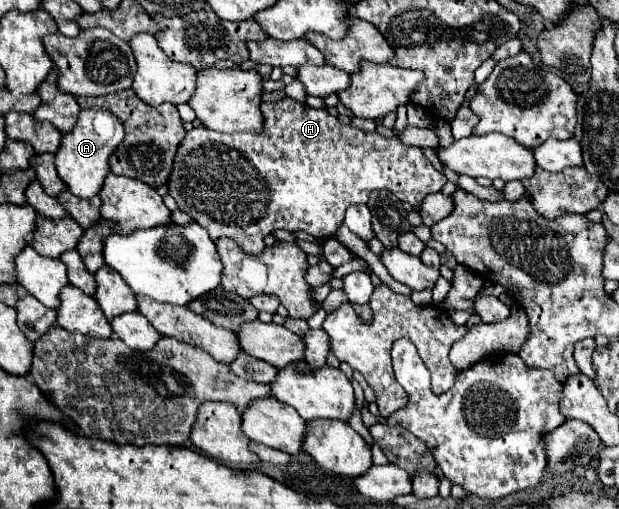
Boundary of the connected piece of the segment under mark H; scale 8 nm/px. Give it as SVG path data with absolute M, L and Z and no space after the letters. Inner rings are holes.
M283 97L281 101L275 101L275 103L261 103L261 111L263 111L263 131L261 133L215 133L211 129L205 129L205 127L197 127L197 129L191 129L183 143L179 145L179 151L175 155L175 163L173 163L173 171L169 175L169 181L167 181L167 189L169 189L169 195L175 199L177 207L185 213L189 213L189 217L199 223L203 229L207 229L207 233L211 235L211 239L219 239L219 237L231 237L235 239L245 253L251 253L251 255L259 255L263 249L265 249L265 243L263 243L263 237L267 233L271 233L273 229L287 229L287 231L297 231L297 229L303 229L307 231L309 235L317 237L317 239L329 239L335 235L337 227L343 223L343 215L347 211L349 205L357 205L357 203L367 203L369 199L369 193L375 191L375 189L387 189L391 193L395 193L397 199L401 201L407 201L411 203L413 207L421 205L421 201L429 195L429 193L437 193L441 191L441 187L447 183L447 177L443 173L439 173L431 161L423 155L423 151L419 147L405 147L403 143L399 143L397 137L381 137L377 131L373 133L365 133L361 129L357 129L355 125L343 125L337 117L333 117L327 109L313 109L309 105L303 105L291 97Z

